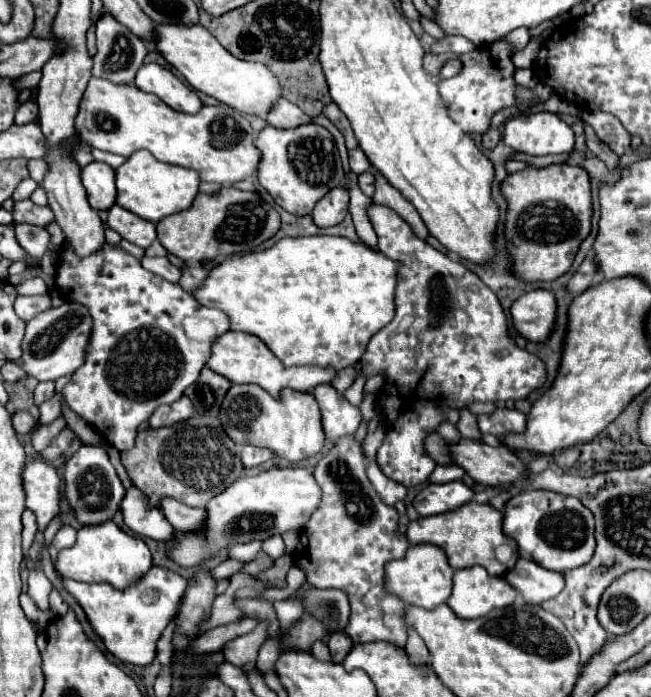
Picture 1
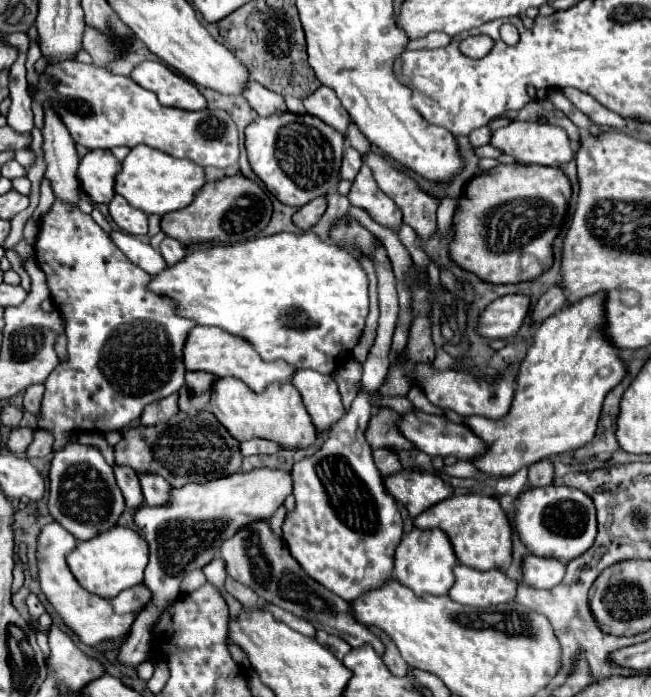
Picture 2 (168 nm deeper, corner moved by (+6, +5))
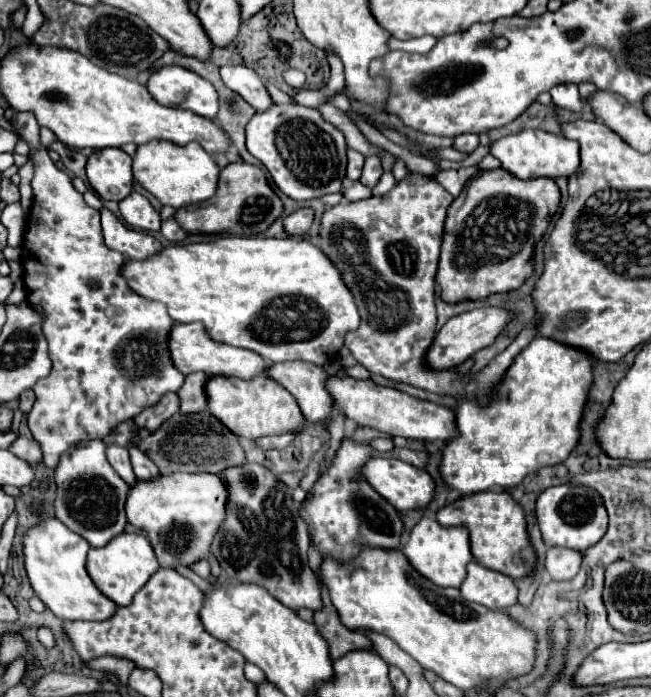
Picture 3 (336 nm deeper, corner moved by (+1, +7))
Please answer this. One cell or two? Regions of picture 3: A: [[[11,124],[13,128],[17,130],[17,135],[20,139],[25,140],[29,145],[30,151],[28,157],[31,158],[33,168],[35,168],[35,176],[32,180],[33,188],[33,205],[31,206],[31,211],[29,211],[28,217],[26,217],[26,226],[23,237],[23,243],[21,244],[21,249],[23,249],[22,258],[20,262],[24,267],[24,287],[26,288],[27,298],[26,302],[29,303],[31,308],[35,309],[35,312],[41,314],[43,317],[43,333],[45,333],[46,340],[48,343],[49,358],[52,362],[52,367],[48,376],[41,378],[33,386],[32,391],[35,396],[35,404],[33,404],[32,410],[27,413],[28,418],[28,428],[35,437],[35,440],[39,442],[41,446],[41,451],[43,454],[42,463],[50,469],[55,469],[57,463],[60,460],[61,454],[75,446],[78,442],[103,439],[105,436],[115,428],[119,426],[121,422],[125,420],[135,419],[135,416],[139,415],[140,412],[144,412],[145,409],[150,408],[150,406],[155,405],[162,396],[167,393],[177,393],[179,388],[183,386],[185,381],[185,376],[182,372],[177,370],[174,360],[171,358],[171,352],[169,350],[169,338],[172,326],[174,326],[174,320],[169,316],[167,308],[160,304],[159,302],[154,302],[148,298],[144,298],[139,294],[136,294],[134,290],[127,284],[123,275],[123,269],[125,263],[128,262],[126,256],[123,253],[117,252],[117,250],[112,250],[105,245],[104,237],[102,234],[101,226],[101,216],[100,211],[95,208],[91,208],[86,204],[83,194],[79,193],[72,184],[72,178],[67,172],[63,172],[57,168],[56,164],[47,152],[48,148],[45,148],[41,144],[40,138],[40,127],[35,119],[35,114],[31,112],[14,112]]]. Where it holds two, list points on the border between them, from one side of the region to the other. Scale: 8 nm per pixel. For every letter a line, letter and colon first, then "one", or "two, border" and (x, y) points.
A: one

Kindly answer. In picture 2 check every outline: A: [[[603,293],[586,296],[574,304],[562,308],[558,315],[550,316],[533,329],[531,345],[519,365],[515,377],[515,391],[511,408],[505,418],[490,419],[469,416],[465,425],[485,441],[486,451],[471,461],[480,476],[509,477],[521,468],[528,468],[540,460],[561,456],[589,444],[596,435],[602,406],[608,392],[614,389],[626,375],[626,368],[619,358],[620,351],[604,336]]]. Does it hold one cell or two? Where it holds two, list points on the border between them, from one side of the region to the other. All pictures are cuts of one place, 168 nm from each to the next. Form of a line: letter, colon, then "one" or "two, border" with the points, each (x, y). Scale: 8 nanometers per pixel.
A: one

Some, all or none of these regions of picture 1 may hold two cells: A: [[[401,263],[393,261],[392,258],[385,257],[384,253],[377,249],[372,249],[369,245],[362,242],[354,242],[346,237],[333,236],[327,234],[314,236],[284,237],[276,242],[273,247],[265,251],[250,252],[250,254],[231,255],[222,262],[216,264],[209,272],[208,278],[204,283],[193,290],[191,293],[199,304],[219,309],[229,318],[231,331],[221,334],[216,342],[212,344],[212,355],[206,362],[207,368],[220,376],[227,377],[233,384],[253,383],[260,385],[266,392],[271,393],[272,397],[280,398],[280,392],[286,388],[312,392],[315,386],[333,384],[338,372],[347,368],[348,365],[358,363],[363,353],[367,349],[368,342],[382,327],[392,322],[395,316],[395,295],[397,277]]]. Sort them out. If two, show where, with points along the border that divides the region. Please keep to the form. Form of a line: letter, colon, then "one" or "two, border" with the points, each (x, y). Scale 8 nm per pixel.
A: two, border (231, 330), (255, 334), (286, 367), (308, 364), (330, 365), (338, 371)

